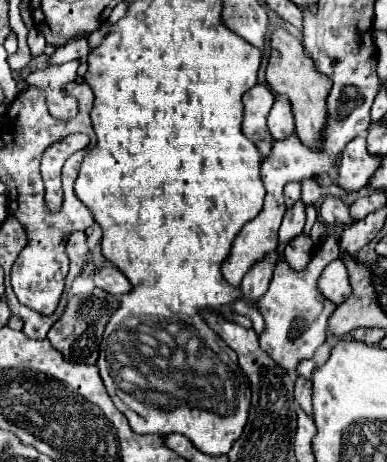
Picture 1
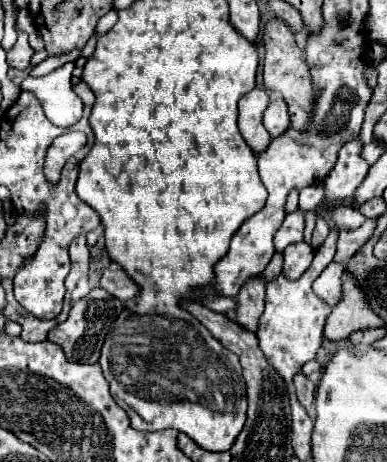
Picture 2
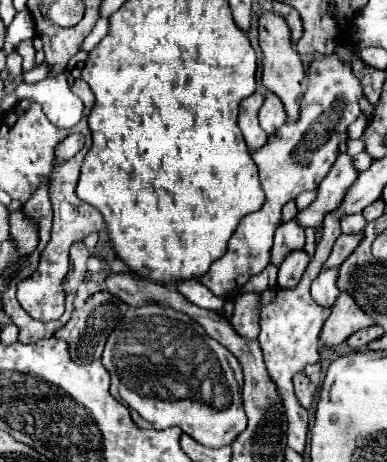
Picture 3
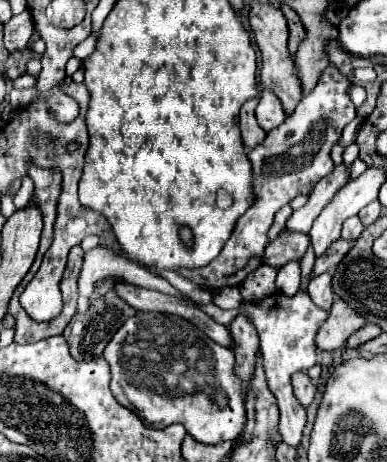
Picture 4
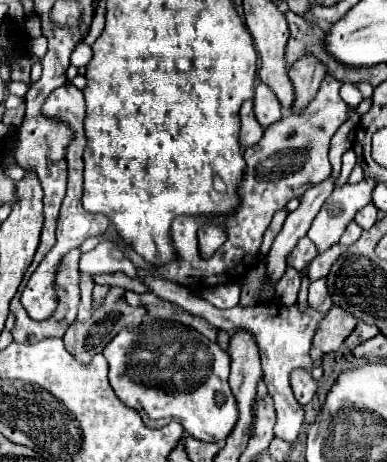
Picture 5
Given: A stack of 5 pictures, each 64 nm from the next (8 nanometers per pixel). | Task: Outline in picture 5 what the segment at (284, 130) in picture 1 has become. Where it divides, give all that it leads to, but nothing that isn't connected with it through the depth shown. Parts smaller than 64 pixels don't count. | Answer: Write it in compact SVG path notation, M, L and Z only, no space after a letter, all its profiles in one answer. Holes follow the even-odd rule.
M258 84L254 88L254 114L256 120L262 124L262 128L282 118L282 106L266 84Z

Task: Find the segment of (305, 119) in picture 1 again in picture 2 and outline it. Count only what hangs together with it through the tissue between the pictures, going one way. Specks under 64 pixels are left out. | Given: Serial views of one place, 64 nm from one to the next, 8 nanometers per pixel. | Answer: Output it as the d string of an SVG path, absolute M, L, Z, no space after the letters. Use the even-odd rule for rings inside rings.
M270 18L264 26L264 48L266 48L266 58L264 58L264 86L272 92L280 92L288 104L288 114L292 120L292 128L304 130L310 122L310 112L314 104L314 88L310 82L310 72L308 64L304 60L302 50L296 46L294 32L284 24L280 18Z

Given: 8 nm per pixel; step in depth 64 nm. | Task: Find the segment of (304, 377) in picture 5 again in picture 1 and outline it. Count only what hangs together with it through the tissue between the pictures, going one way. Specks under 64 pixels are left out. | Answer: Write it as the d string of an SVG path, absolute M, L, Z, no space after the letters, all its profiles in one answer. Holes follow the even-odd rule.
M298 376L296 388L294 388L294 398L306 414L312 414L312 382L308 378Z

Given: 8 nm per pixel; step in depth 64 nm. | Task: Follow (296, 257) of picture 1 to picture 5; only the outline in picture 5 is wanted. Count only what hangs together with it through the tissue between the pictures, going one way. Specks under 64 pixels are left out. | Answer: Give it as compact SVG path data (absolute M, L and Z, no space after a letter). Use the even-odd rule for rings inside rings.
M288 266L286 274L282 276L280 284L276 284L276 298L282 302L282 304L296 304L296 298L298 298L298 290L300 290L300 272L296 272L294 268Z

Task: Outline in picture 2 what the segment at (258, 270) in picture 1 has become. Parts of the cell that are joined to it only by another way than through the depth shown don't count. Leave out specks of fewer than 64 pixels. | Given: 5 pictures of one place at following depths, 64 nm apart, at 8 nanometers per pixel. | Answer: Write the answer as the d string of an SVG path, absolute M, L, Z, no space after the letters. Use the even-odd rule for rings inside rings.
M256 276L250 278L236 296L236 322L244 326L248 332L258 330L258 320L264 312L264 282Z

